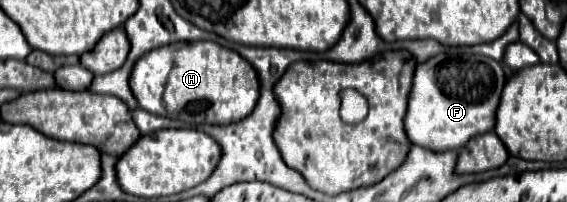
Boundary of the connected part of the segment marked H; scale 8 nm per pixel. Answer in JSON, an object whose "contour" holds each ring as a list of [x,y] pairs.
{"contour":[[[199,40],[199,42],[181,42],[181,44],[169,44],[161,46],[143,58],[137,60],[137,66],[131,74],[131,90],[141,102],[143,110],[149,110],[151,114],[161,114],[167,118],[177,118],[185,124],[231,124],[247,114],[253,112],[257,106],[261,82],[257,78],[255,68],[239,56],[235,50],[225,48],[211,40]]]}

